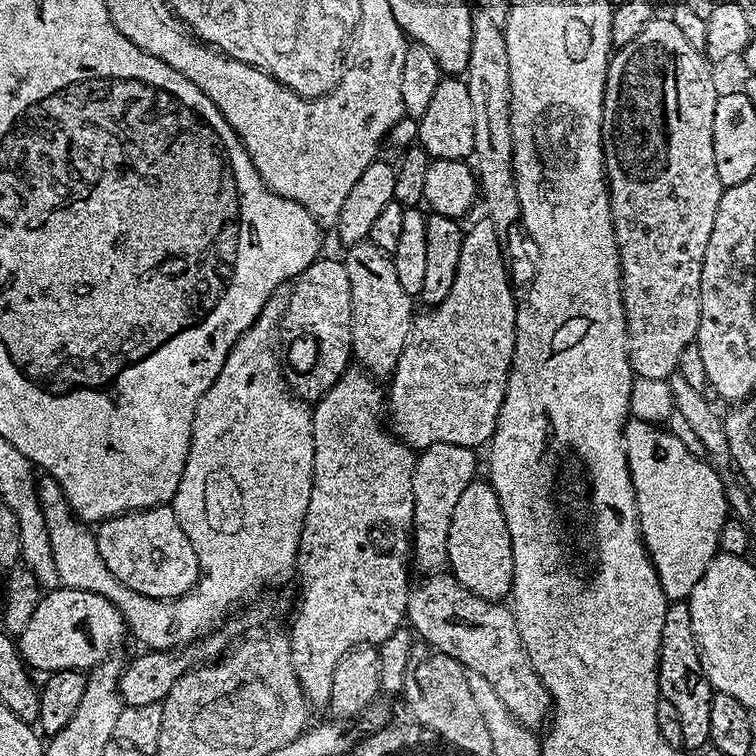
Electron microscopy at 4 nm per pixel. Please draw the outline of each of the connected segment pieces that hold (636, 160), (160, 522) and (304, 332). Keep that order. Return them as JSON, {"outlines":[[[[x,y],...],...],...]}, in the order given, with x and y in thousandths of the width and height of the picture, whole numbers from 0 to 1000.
{"outlines":[[[[864,24],[860,29],[854,29],[854,40],[849,40],[849,45],[844,45],[844,50],[839,50],[839,56],[828,56],[828,61],[815,63],[811,67],[804,82],[804,97],[802,98],[802,108],[799,110],[799,139],[796,140],[796,198],[799,200],[799,231],[804,241],[804,261],[807,262],[807,278],[810,279],[810,298],[812,299],[812,310],[815,311],[815,325],[820,332],[820,393],[825,401],[825,419],[828,421],[828,437],[831,438],[831,478],[836,485],[837,493],[849,500],[870,500],[872,503],[884,503],[885,499],[896,491],[898,476],[902,474],[902,466],[907,458],[913,458],[921,452],[923,442],[923,431],[926,430],[926,380],[929,378],[929,347],[934,341],[934,325],[939,325],[939,304],[944,304],[944,288],[950,283],[950,267],[955,262],[959,246],[950,235],[950,220],[944,220],[944,140],[947,139],[947,128],[950,118],[947,118],[947,106],[942,102],[938,81],[934,78],[933,70],[925,63],[913,61],[913,56],[907,56],[907,49],[897,41],[897,34],[892,34],[888,24]]],[[[226,669],[163,677],[160,683],[136,689],[124,705],[142,753],[156,770],[184,786],[206,792],[233,792],[259,776],[259,769],[267,761],[257,722],[251,722],[251,712],[246,712],[246,701],[241,701]]],[[[429,343],[417,344],[385,377],[381,402],[378,397],[373,407],[373,444],[388,450],[388,468],[413,466],[413,483],[403,492],[384,497],[385,517],[403,532],[417,532],[430,524],[437,511],[450,503],[450,496],[460,491],[467,475],[463,368],[458,368],[454,343]]]]}

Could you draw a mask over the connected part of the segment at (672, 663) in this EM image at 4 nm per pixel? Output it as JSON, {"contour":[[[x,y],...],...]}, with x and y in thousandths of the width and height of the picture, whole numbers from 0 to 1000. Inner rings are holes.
{"contour":[[[889,796],[881,807],[881,817],[876,823],[873,873],[868,877],[868,902],[872,919],[890,931],[897,951],[902,954],[905,989],[930,991],[939,980],[939,923],[944,911],[929,886],[909,798]]]}

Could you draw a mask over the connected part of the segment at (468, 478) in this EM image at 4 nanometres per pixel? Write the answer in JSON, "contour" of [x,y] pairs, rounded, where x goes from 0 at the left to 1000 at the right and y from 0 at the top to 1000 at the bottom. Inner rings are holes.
{"contour":[[[579,585],[560,594],[550,604],[545,634],[548,675],[542,705],[545,704],[545,725],[550,729],[550,746],[557,751],[557,758],[577,759],[591,747],[595,685],[601,685],[601,669],[606,665],[611,648],[616,648],[616,643],[631,634],[630,602],[626,594],[616,590]]]}

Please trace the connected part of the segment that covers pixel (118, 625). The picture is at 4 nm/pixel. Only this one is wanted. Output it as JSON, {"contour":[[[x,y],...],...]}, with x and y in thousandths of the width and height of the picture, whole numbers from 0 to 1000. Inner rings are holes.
{"contour":[[[81,775],[54,787],[24,851],[38,885],[67,892],[94,884],[126,884],[149,866],[148,861],[163,849],[164,841],[167,844],[167,824],[151,796],[134,786]]]}

